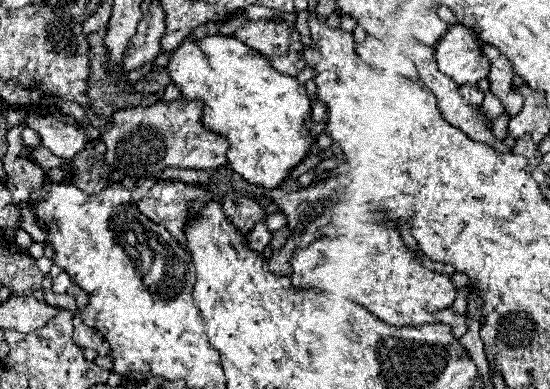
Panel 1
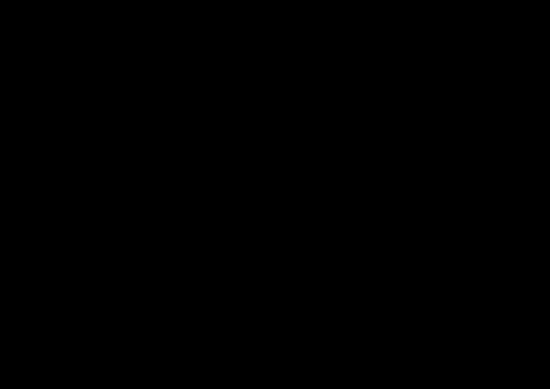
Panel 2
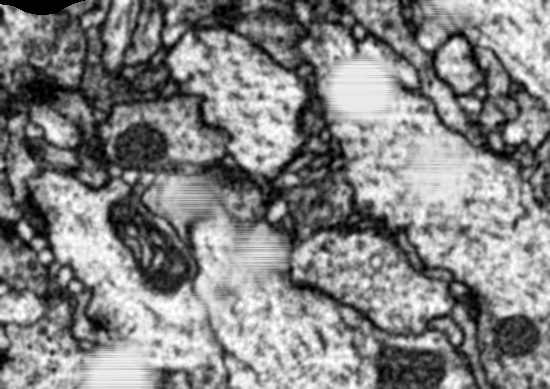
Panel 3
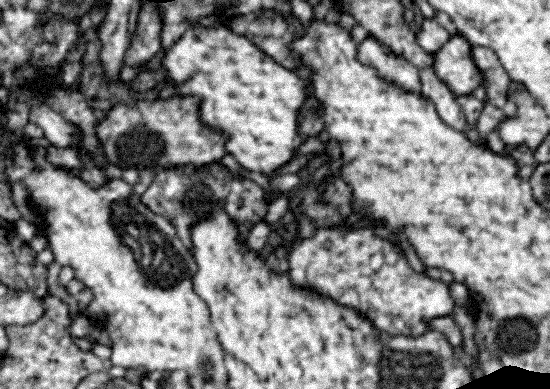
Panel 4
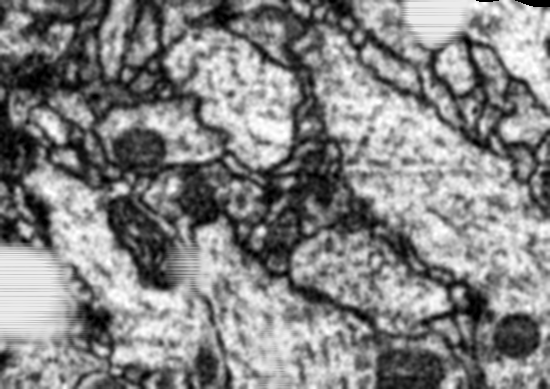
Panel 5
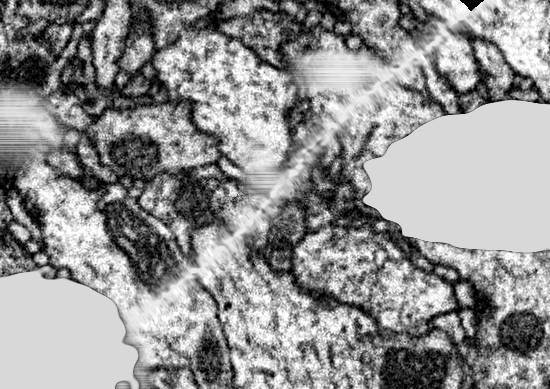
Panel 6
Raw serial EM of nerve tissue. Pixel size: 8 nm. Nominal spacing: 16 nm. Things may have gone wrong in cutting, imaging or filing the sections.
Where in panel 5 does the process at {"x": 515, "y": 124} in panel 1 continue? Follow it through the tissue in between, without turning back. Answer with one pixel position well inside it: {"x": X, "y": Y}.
{"x": 528, "y": 125}

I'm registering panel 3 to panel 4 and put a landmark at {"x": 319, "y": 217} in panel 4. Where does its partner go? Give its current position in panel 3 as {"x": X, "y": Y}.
{"x": 319, "y": 217}

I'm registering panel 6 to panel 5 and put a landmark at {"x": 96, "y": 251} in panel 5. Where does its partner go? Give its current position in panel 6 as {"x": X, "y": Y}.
{"x": 92, "y": 254}

